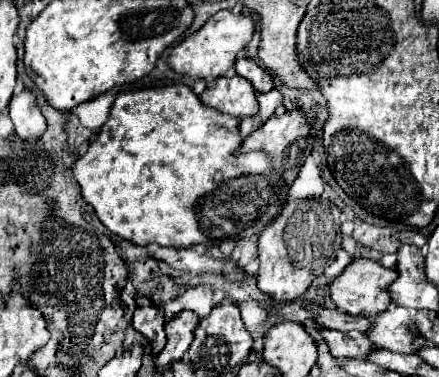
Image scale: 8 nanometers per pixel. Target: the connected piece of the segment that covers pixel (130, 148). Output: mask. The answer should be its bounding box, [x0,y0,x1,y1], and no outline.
[73,84,289,248]

